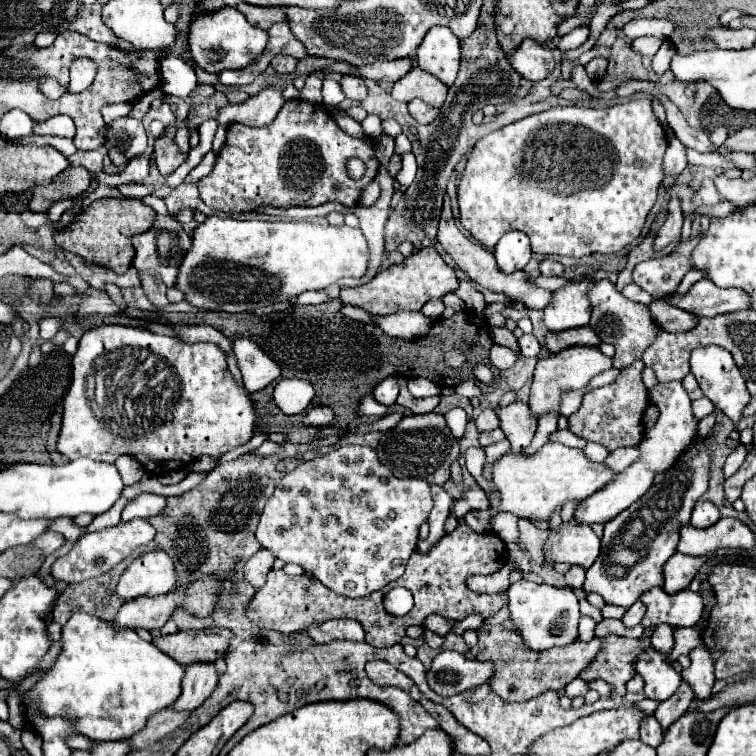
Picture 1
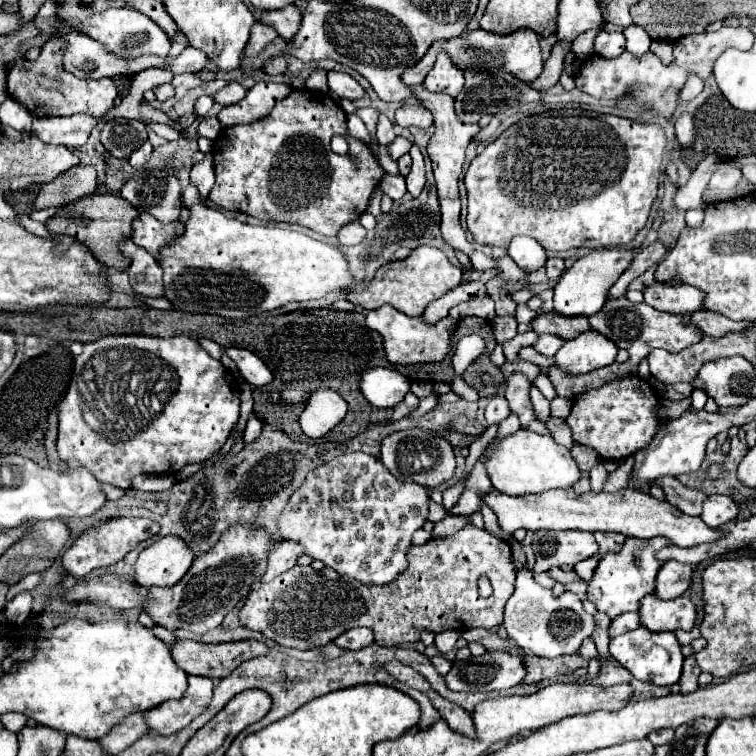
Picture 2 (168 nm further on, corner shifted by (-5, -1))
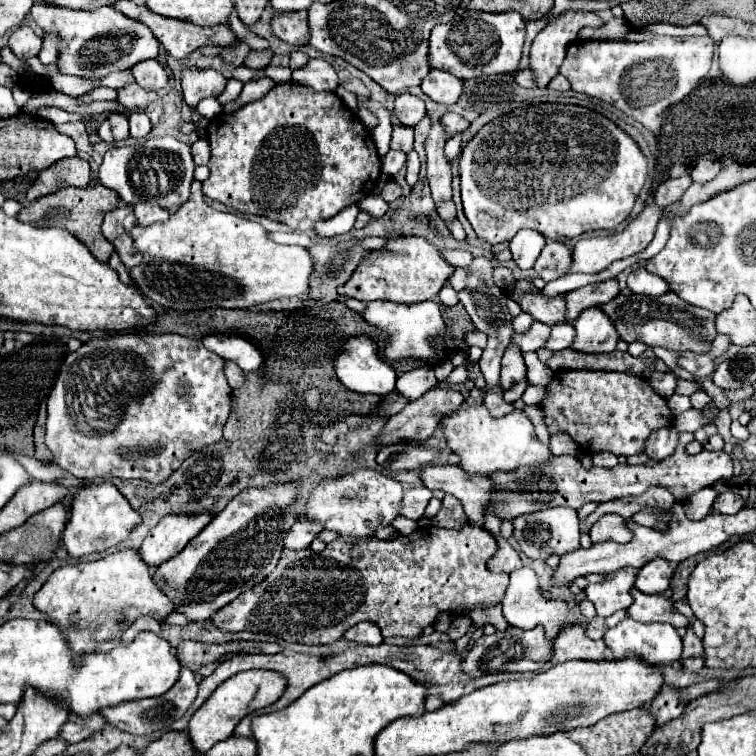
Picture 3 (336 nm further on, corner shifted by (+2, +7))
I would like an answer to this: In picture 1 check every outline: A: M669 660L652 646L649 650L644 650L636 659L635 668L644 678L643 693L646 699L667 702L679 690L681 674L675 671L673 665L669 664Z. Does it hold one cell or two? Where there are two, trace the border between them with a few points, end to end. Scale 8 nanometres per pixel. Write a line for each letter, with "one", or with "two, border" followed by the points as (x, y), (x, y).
A: one

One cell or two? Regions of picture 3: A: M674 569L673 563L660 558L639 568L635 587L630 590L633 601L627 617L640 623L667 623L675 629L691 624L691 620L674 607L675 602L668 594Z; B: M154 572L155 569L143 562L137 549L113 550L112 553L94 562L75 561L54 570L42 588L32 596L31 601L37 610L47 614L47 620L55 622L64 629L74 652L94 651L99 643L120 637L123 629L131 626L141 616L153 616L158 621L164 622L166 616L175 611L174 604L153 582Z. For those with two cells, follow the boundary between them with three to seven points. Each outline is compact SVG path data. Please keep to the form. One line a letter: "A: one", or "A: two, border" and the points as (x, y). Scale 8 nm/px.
A: two, border (635, 587), (643, 593), (667, 593)
B: one

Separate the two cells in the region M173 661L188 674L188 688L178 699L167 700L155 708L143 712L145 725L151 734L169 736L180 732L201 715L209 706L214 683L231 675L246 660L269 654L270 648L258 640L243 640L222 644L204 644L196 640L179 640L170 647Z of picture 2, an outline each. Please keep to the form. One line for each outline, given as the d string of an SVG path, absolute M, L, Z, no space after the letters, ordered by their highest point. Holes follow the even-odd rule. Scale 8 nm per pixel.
M179 640L170 647L173 661L188 675L204 676L214 682L221 681L231 675L231 672L246 660L269 654L270 648L258 640L243 640L222 644L204 644L196 640Z
M188 675L188 688L181 698L167 700L142 713L148 731L169 736L186 728L209 706L214 683L204 676Z

